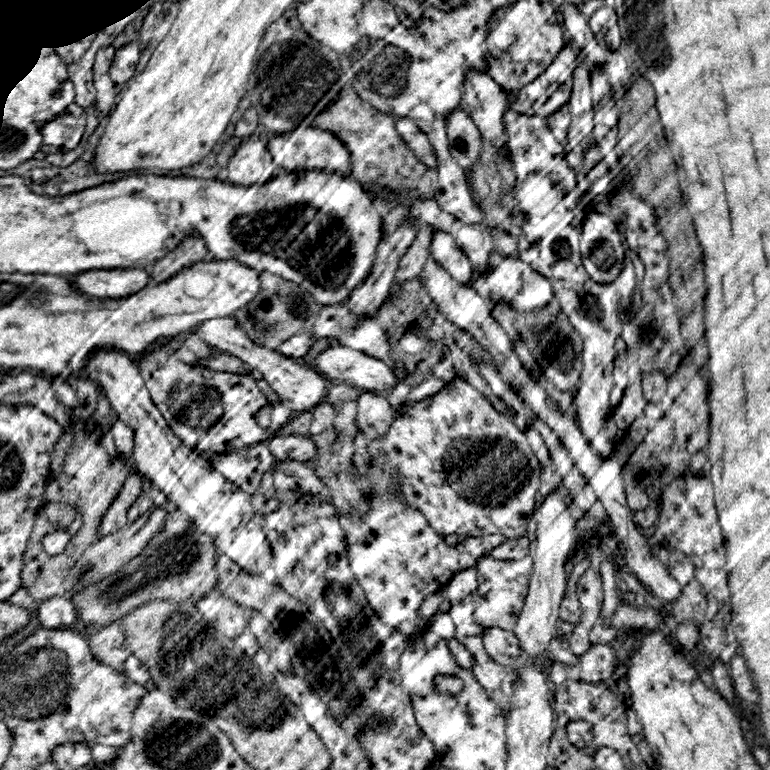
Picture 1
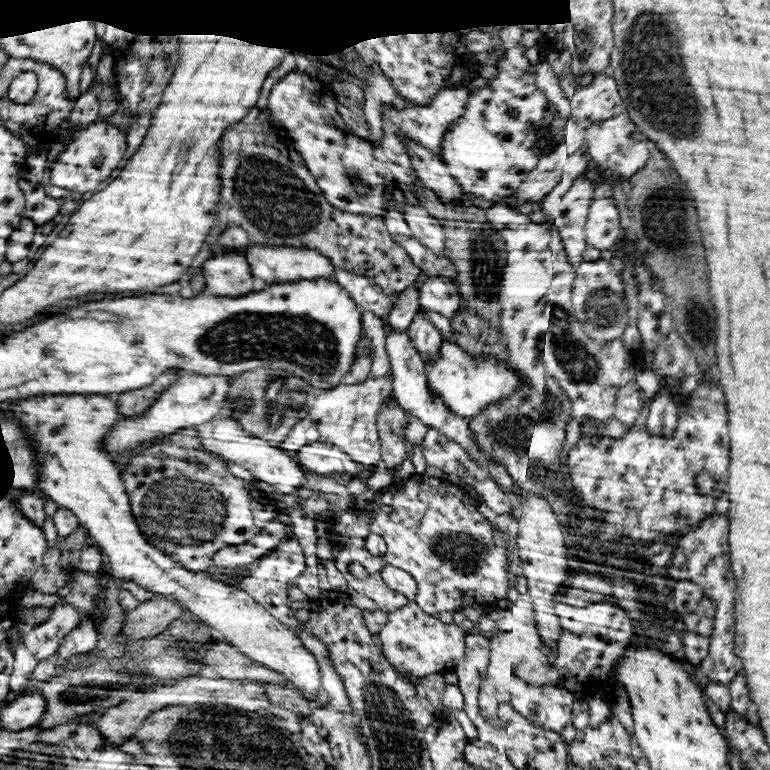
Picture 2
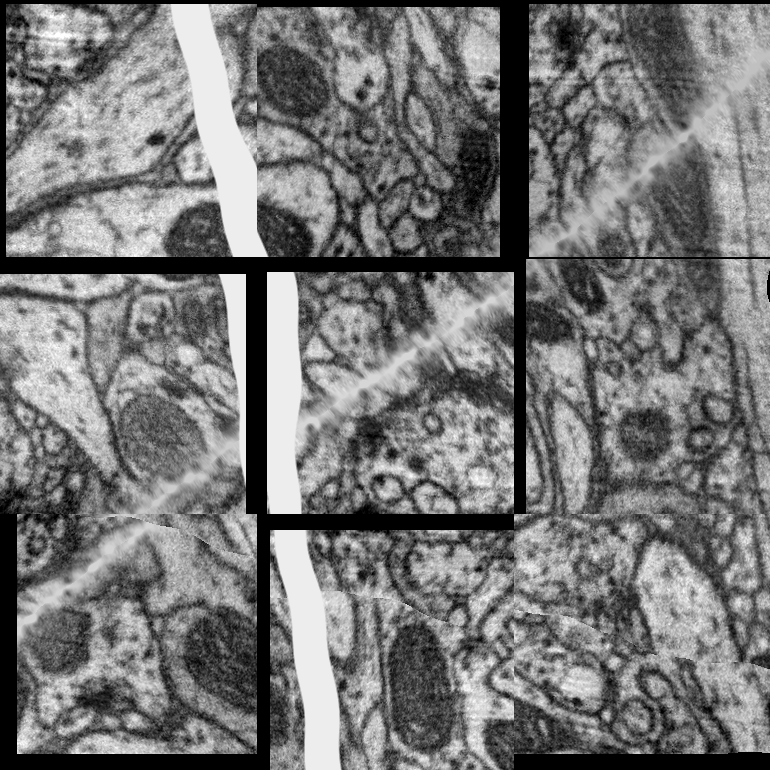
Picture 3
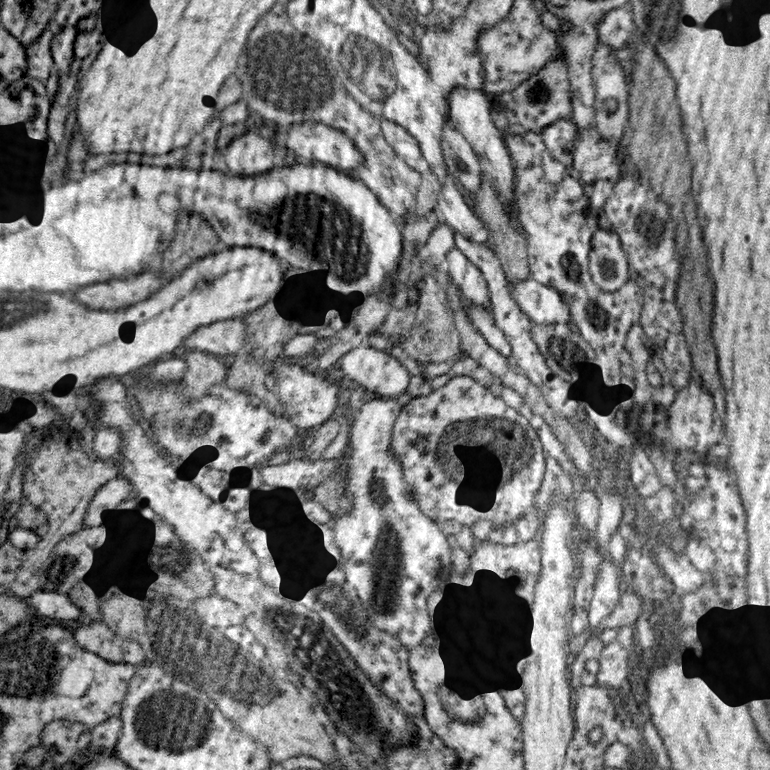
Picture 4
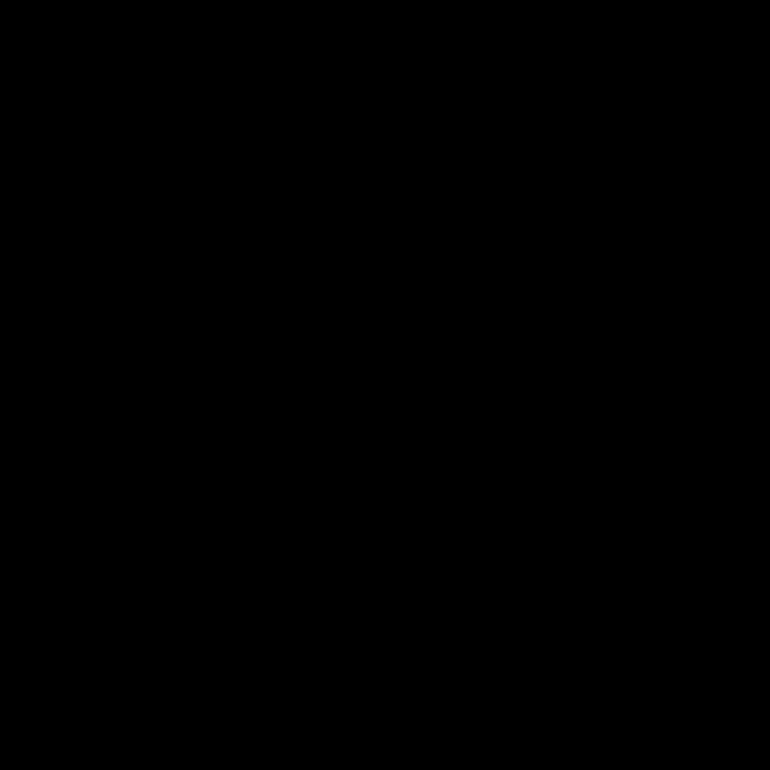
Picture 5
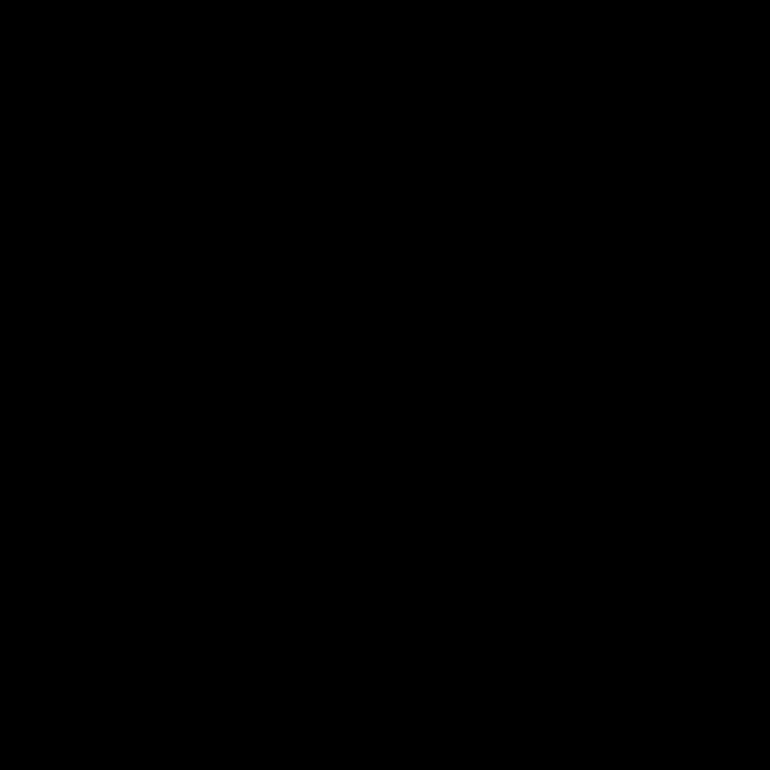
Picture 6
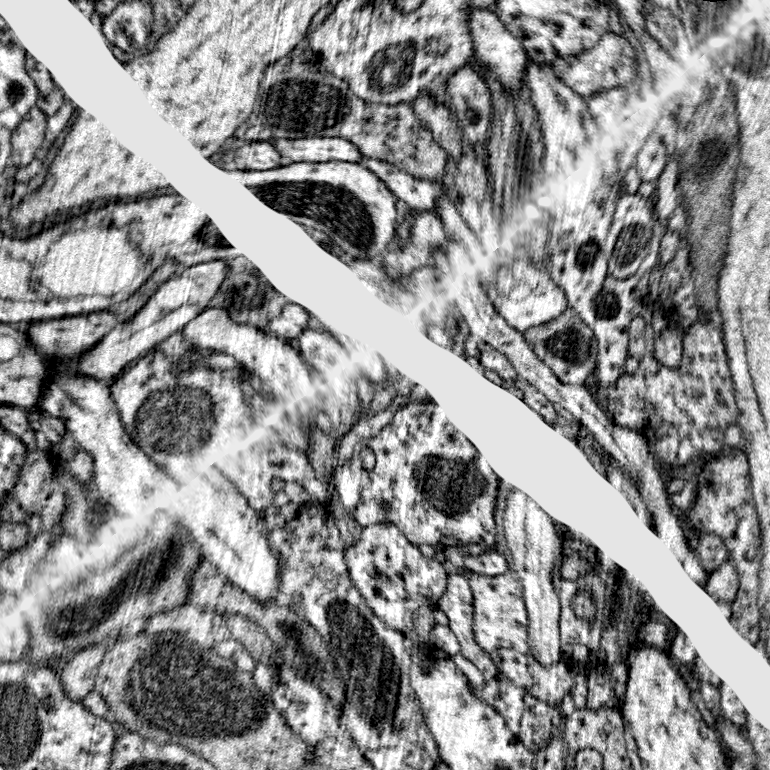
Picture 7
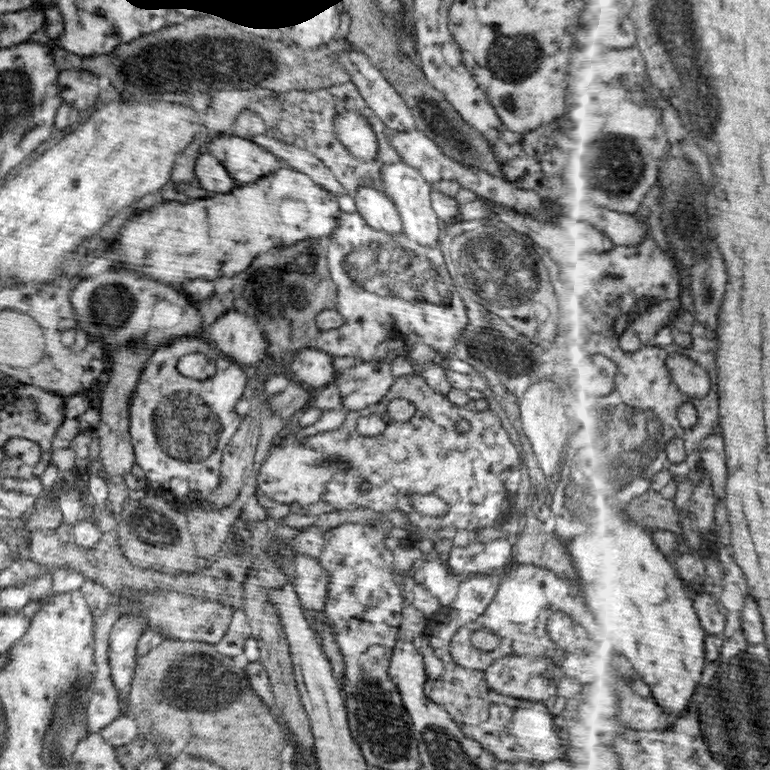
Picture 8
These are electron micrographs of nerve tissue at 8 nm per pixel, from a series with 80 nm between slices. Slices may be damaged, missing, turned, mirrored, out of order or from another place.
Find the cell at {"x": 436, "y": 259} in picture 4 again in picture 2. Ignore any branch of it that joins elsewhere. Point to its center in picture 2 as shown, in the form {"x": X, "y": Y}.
{"x": 347, "y": 413}

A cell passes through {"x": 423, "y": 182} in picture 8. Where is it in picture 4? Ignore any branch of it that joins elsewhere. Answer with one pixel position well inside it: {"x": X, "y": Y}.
{"x": 469, "y": 277}

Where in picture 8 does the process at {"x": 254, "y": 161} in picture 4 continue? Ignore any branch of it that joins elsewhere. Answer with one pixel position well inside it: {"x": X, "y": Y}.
{"x": 214, "y": 177}

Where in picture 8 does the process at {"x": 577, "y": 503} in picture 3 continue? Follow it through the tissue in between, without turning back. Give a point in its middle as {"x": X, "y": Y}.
{"x": 542, "y": 414}

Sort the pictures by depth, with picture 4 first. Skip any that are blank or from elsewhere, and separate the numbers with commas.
4, 1, 7, 2, 3, 8

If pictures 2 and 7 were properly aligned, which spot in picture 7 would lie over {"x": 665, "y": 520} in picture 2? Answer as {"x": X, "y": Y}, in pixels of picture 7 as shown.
{"x": 685, "y": 453}

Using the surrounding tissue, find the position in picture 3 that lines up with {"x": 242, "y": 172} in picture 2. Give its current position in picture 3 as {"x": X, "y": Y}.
{"x": 265, "y": 55}

